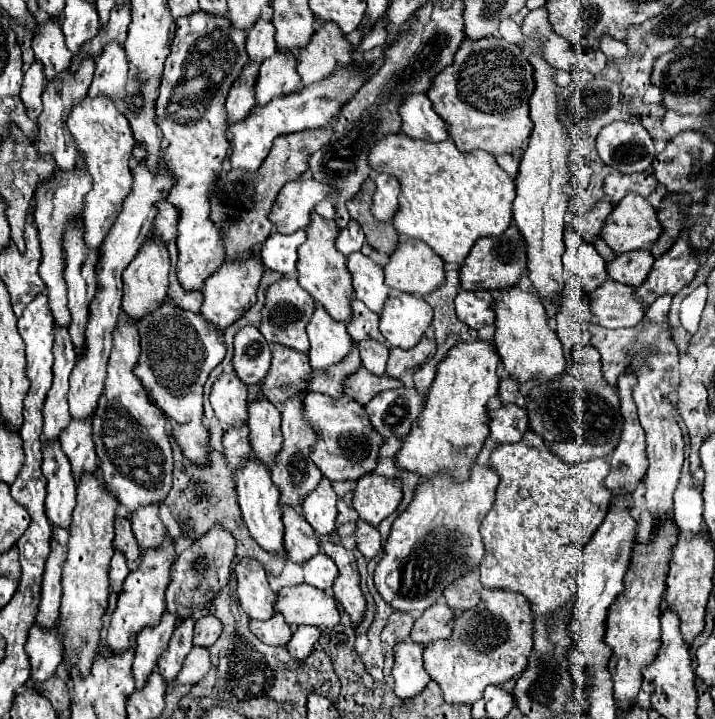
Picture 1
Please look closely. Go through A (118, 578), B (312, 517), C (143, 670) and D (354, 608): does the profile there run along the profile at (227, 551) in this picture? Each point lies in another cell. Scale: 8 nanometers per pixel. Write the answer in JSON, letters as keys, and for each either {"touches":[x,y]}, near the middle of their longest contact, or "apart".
{"A":"apart","B":"apart","C":{"touches":[174,613]},"D":"apart"}

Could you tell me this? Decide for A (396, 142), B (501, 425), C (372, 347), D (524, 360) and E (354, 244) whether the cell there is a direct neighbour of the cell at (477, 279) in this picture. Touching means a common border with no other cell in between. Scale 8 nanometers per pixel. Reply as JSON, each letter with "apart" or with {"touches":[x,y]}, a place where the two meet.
{"A":{"touches":[480,238]},"B":"apart","C":"apart","D":{"touches":[504,286]},"E":"apart"}

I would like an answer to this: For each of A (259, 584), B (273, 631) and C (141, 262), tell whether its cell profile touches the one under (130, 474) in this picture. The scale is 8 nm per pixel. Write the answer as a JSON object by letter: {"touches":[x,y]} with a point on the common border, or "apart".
{"A":"apart","B":"apart","C":{"touches":[130,317]}}

